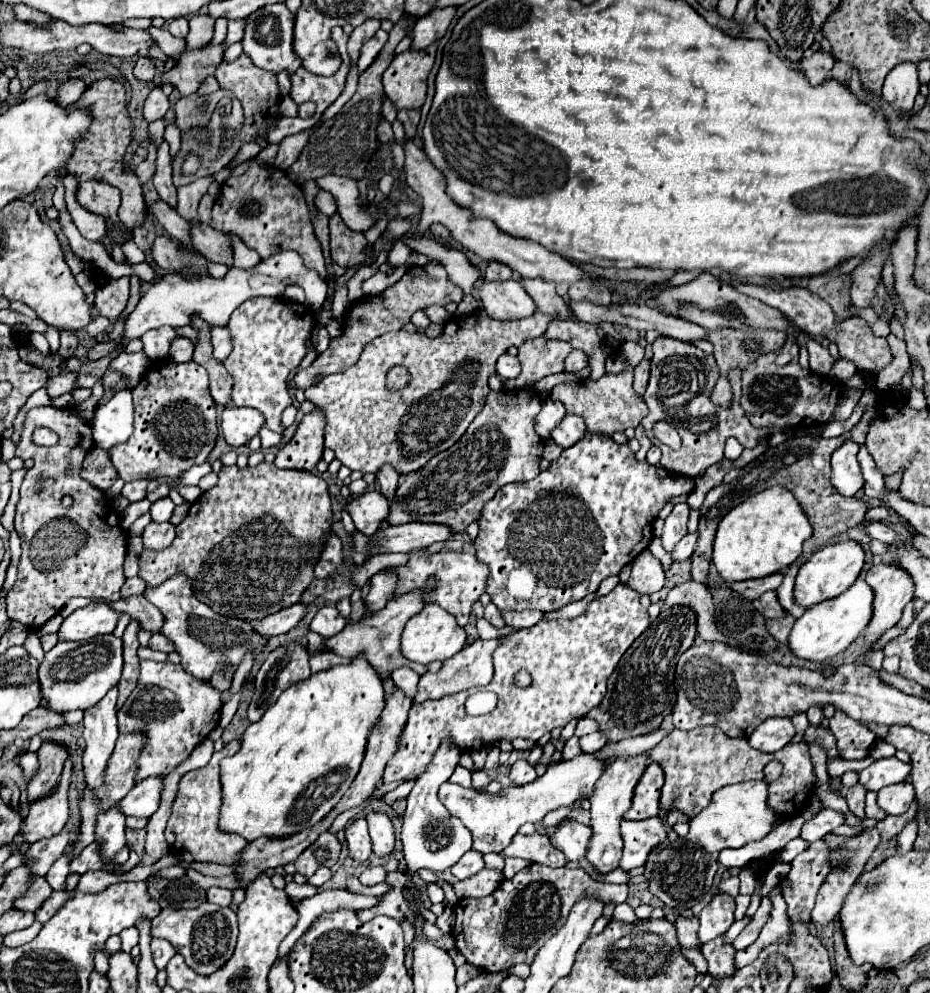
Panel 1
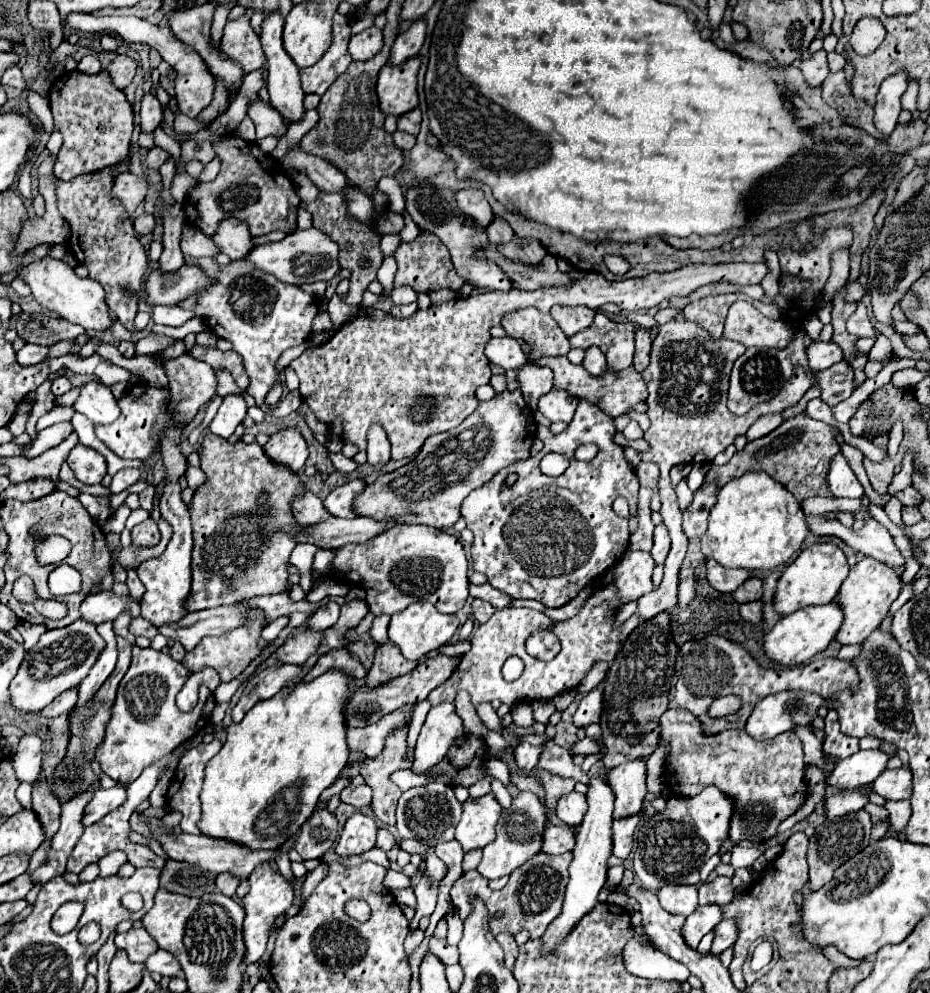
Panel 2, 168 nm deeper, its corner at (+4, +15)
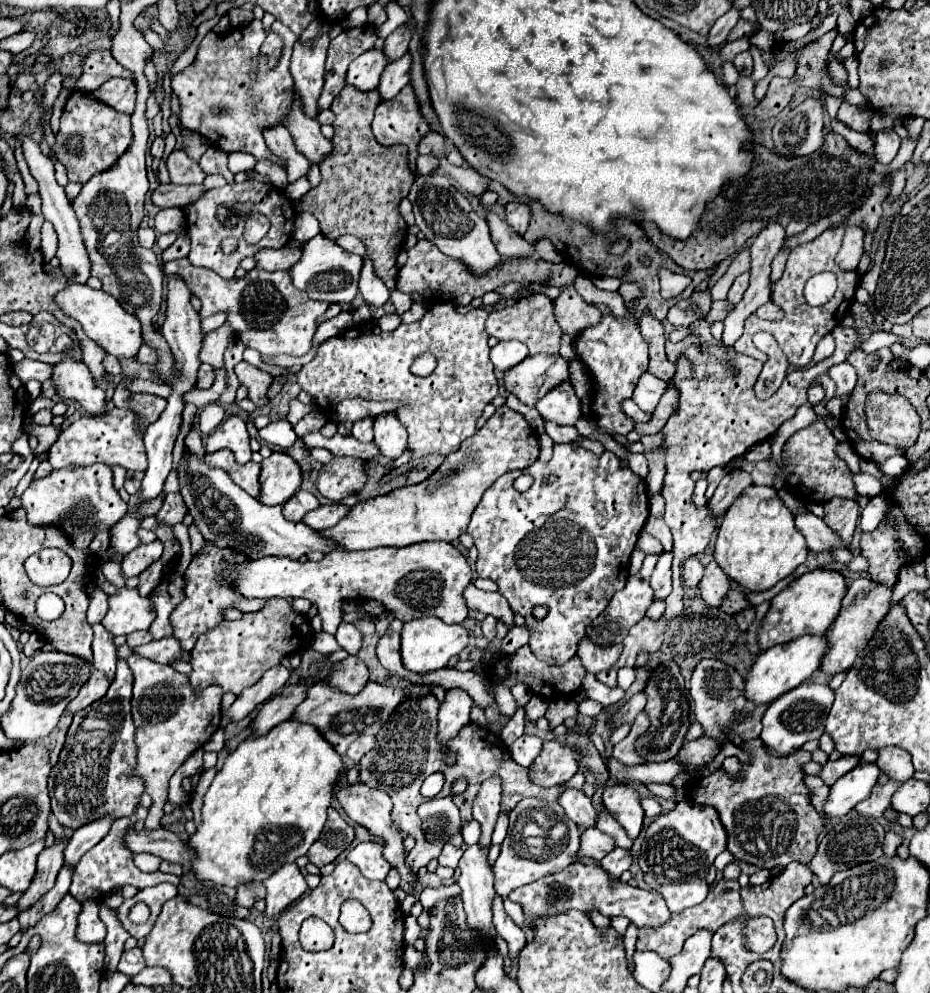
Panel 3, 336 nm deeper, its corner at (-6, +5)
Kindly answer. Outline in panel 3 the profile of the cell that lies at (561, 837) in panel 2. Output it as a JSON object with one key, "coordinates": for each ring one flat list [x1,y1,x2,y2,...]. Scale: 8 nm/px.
{"coordinates":[[588,828,580,834,580,850,576,858,594,858,602,860,614,848,614,840,608,834,602,834,598,828]]}

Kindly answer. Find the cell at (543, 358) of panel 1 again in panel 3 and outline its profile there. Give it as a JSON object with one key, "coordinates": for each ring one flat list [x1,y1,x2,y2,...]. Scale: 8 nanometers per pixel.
{"coordinates":[[532,294,532,298,522,298,514,306,490,312,486,320,486,332,498,340,520,340,528,346,530,354,558,354,562,330,554,318,552,300,544,294]]}

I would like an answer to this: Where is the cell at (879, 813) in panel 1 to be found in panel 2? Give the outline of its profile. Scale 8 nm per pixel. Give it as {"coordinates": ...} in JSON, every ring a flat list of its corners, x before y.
{"coordinates":[[902,800,902,802,886,802,884,808,890,812,890,822,891,827,897,833,897,837,900,840,905,840,904,838,904,824,908,822,910,818,910,800]]}

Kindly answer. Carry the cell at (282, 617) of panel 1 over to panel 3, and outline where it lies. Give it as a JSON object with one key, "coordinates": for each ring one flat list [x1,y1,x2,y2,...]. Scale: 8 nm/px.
{"coordinates":[[162,638,162,640,154,640,150,644,144,644,144,646,138,646,134,648,136,654,144,656,144,658,150,658,158,664,168,664,172,662,174,658,180,658,180,660,188,660,190,654,180,654,180,642,176,642,176,638]]}

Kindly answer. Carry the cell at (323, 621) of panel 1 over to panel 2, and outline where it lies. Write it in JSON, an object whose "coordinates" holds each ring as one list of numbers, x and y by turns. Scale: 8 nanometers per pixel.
{"coordinates":[[330,600,330,602,328,602,326,606,322,606,314,616,310,616,310,618,308,618,306,628,314,630,314,632,328,630,330,626,334,626,334,624,336,624,338,616,340,616,340,606,338,606,336,602,332,602,332,600]]}

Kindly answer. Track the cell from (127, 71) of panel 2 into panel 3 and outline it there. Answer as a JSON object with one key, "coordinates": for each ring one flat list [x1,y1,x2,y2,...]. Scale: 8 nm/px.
{"coordinates":[[112,78,100,86,100,90,94,90,96,98,106,102,108,106,132,114,134,100,136,100,136,84,130,78]]}

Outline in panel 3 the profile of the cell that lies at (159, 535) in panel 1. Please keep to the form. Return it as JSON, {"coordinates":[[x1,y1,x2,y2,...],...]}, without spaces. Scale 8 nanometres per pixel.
{"coordinates":[[154,540,150,544,140,544,136,550,132,550,132,554,124,556,124,560,122,560,122,572,124,572,124,576,126,578,138,576,152,562,160,560,162,552,164,552,164,544,160,540]]}

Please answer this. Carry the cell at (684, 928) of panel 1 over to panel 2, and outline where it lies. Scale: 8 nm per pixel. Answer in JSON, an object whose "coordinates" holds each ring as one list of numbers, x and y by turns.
{"coordinates":[[666,884,658,890,658,900,666,912,690,916,696,910,698,888,684,884]]}

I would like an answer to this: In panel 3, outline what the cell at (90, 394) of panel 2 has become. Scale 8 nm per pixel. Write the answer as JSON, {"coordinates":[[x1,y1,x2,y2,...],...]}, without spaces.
{"coordinates":[[66,358,64,362,56,364,54,384,58,386,60,398,72,398,82,404,82,408,90,416,100,416,106,410,106,394,104,390,92,380,90,370,84,362,76,362]]}

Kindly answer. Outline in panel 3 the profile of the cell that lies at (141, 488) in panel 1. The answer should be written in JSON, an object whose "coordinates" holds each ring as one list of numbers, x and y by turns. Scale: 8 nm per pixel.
{"coordinates":[[128,472,126,484,124,484,124,488,128,490,128,494,136,494,140,490,142,478,144,478,144,472]]}

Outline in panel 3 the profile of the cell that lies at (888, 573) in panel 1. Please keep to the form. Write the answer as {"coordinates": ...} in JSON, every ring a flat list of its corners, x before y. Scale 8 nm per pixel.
{"coordinates":[[858,578,848,586,848,592,842,600,842,610,830,630,826,632,828,638,828,650,822,660,822,670,828,674,836,674,840,670,850,670,852,662,856,660,856,654,864,650,864,646,872,640,874,630,878,630,882,618,892,606,892,588,884,584,874,584,870,578]]}

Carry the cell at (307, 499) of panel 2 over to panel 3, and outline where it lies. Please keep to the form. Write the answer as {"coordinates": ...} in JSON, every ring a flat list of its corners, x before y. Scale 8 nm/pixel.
{"coordinates":[[298,490,284,506,282,506,282,512,284,512,284,518,286,520,292,520,292,522,302,522,304,514,310,512,310,510,316,510,318,500,314,494,306,492,306,490]]}

